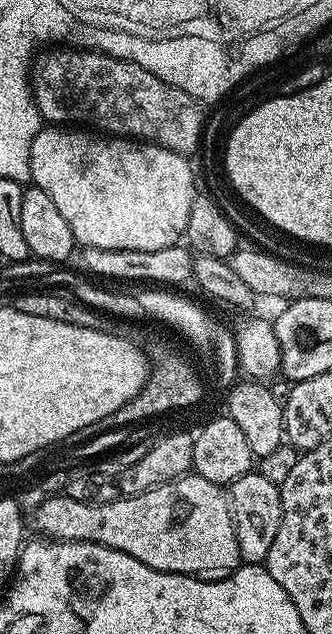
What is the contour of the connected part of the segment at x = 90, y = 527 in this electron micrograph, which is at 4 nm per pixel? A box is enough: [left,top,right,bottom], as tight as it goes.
[35,477,243,575]

